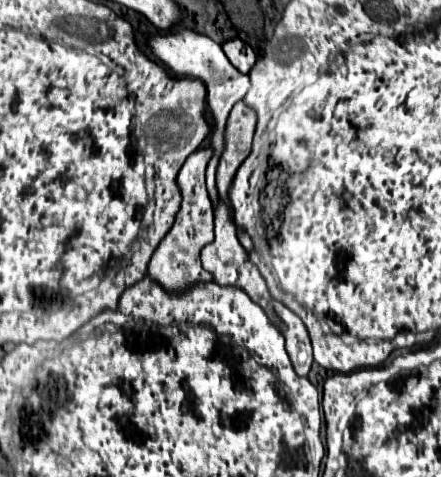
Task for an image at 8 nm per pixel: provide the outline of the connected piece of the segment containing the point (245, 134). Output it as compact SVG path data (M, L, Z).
M239 100L233 106L229 120L227 120L227 150L223 152L223 158L219 160L217 190L219 190L221 200L229 206L231 206L229 188L231 188L231 182L233 182L237 168L251 152L255 122L257 122L255 110L249 108L243 100Z

